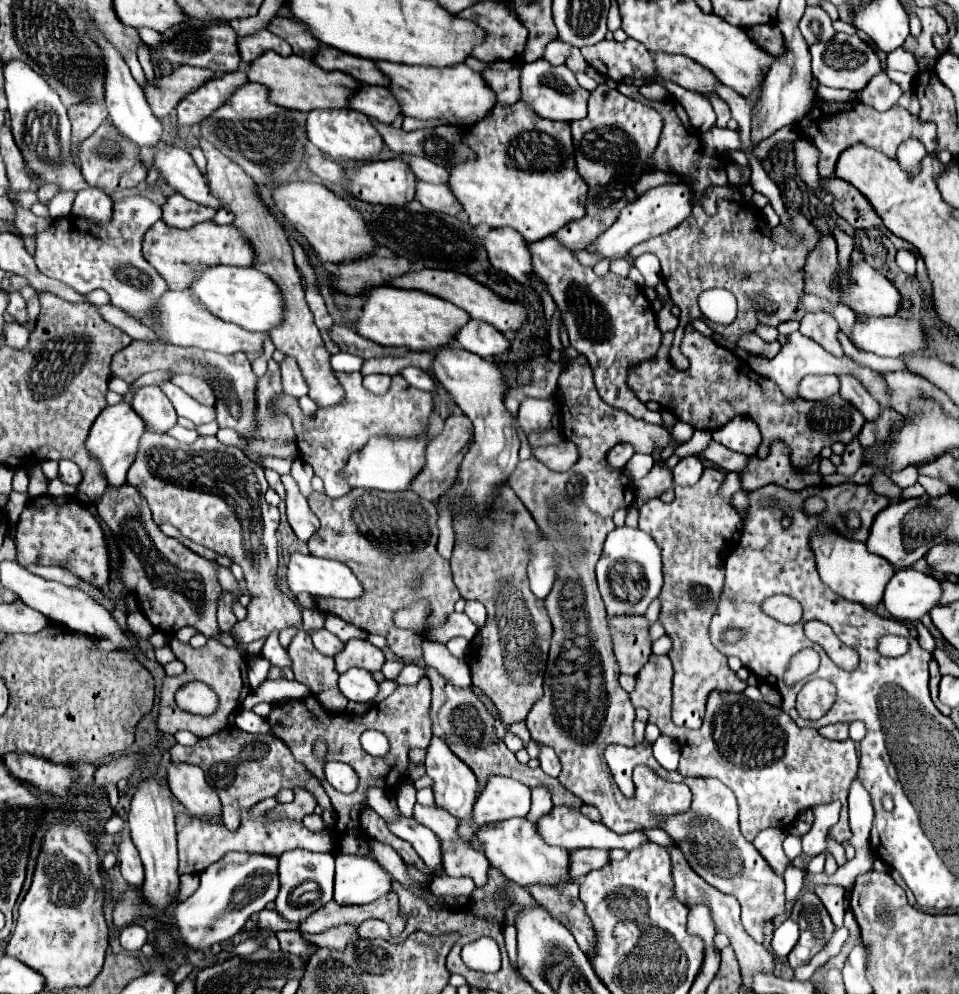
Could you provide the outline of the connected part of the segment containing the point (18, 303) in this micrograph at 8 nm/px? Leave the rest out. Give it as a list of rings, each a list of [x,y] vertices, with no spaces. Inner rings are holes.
[[[14,282],[14,288],[12,288],[12,292],[10,292],[8,296],[10,296],[10,302],[8,302],[8,308],[6,308],[6,310],[10,312],[10,315],[14,317],[19,324],[24,325],[28,320],[28,314],[26,310],[26,300],[18,294],[18,282]]]

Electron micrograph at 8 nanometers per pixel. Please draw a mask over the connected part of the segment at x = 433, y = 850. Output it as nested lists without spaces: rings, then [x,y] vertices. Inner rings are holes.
[[[400,816],[398,822],[388,822],[390,830],[408,840],[416,854],[424,860],[424,864],[432,870],[434,876],[442,876],[444,874],[444,864],[442,864],[442,846],[436,834],[430,832],[430,828],[424,828],[422,824],[418,824],[416,820],[408,820],[404,816]]]

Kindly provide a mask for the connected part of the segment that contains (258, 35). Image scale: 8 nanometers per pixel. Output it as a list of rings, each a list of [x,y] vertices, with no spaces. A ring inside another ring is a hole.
[[[258,30],[248,36],[238,36],[238,52],[244,62],[252,62],[252,58],[262,54],[264,50],[274,50],[280,56],[292,54],[290,44],[268,30]]]

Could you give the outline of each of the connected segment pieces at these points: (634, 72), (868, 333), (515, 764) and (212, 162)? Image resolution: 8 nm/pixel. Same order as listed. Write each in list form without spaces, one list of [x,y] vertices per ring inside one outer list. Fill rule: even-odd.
[[[632,38],[626,42],[602,40],[592,48],[582,48],[582,56],[602,76],[616,82],[636,84],[642,80],[642,84],[646,84],[658,80],[650,52]]]
[[[860,316],[848,338],[860,350],[892,358],[908,356],[926,348],[920,324],[900,316]]]
[[[428,668],[426,674],[432,682],[432,708],[430,708],[430,718],[432,718],[432,732],[434,736],[440,736],[448,748],[462,760],[466,762],[472,772],[476,774],[476,778],[480,780],[480,786],[484,786],[484,780],[488,780],[490,774],[500,774],[500,776],[512,776],[514,780],[524,782],[528,788],[534,786],[548,786],[552,792],[552,800],[556,806],[566,804],[572,808],[580,808],[582,800],[578,796],[574,796],[572,792],[568,792],[556,778],[544,774],[542,768],[530,768],[526,764],[520,764],[514,756],[514,752],[510,752],[506,748],[504,742],[496,740],[494,734],[494,724],[492,724],[492,716],[486,712],[484,704],[474,696],[474,692],[470,688],[456,688],[450,682],[446,682],[436,670]]]
[[[200,140],[200,148],[204,150],[204,156],[208,160],[208,180],[212,194],[220,200],[220,204],[234,214],[232,226],[248,240],[248,244],[254,250],[254,268],[264,272],[280,290],[284,300],[284,318],[278,326],[270,330],[270,338],[274,340],[276,350],[280,350],[286,356],[294,356],[298,360],[298,366],[302,368],[302,376],[310,388],[308,396],[318,406],[338,404],[344,400],[344,390],[340,388],[340,382],[332,376],[330,368],[330,354],[324,348],[324,342],[320,338],[320,330],[314,324],[312,312],[308,310],[308,304],[304,300],[302,290],[302,278],[298,274],[298,268],[292,258],[292,246],[288,244],[288,236],[284,234],[282,226],[276,222],[276,218],[262,206],[262,202],[256,198],[256,184],[250,176],[244,174],[244,170],[228,160],[224,154],[216,152],[206,140]]]

